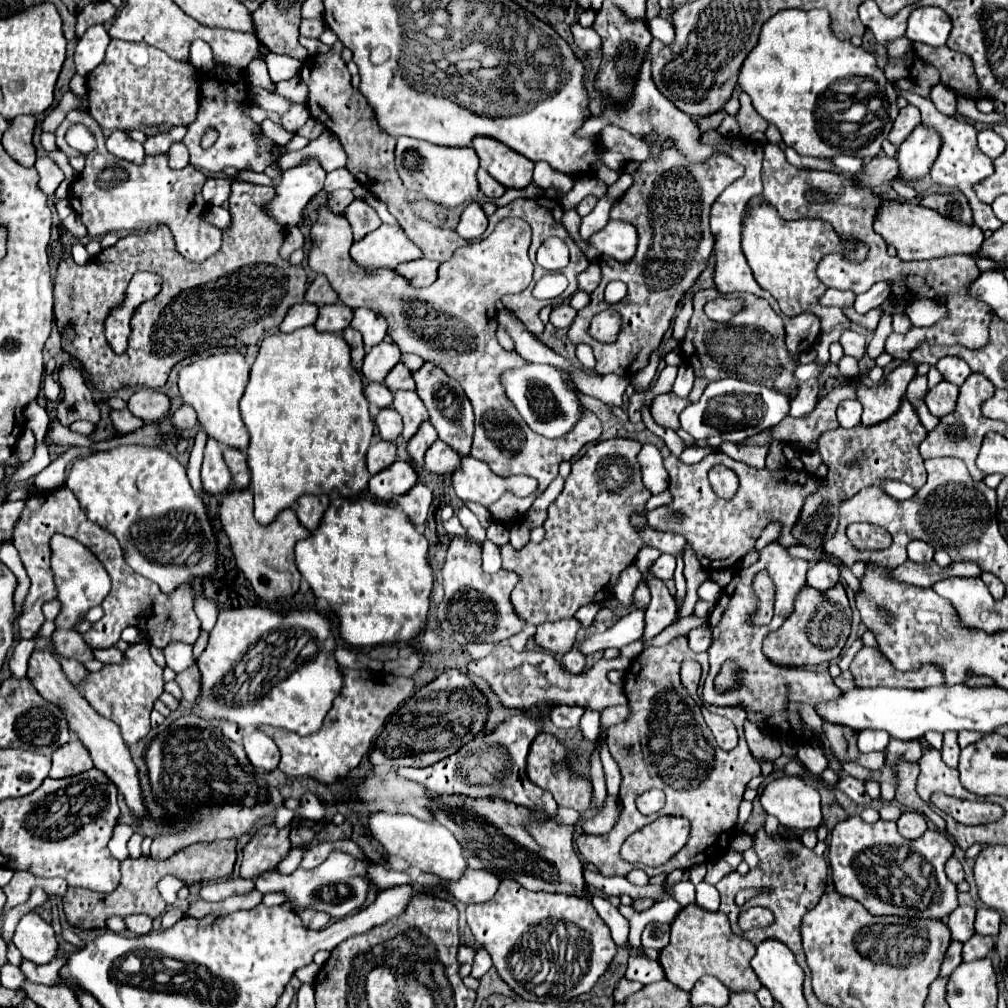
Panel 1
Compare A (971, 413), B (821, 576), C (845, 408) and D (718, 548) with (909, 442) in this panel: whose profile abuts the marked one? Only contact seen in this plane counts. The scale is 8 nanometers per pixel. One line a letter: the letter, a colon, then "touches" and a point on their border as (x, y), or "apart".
A: touches (919, 446)
B: touches (829, 562)
C: touches (849, 428)
D: touches (799, 514)

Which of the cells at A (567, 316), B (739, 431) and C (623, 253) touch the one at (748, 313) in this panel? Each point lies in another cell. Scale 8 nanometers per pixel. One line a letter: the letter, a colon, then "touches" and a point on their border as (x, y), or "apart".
A: apart
B: touches (741, 379)
C: apart

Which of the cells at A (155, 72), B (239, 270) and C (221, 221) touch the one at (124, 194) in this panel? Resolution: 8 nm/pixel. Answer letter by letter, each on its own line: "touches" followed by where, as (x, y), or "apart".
A: touches (95, 120)
B: touches (176, 247)
C: touches (212, 222)

